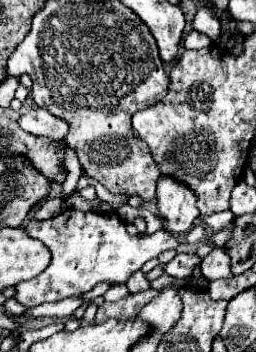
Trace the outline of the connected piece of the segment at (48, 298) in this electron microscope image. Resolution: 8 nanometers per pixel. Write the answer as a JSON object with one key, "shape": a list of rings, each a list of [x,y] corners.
{"shape":[[[67,208],[61,214],[49,220],[29,220],[23,224],[25,232],[35,240],[41,240],[51,252],[51,266],[29,282],[17,286],[17,300],[31,308],[43,302],[59,302],[77,292],[89,292],[97,282],[125,284],[127,278],[139,270],[147,260],[157,258],[165,250],[175,250],[179,246],[177,238],[171,232],[159,230],[151,236],[129,236],[125,222],[117,214],[99,214],[99,212],[81,212]]]}

